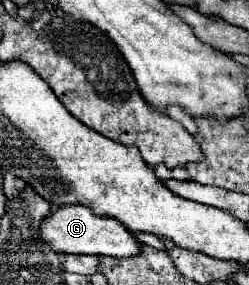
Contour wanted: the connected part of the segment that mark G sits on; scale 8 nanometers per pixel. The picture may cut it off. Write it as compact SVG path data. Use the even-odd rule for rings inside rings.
M63 206L43 220L43 240L59 254L97 254L113 258L131 258L141 252L141 242L119 220L95 216L87 206Z

